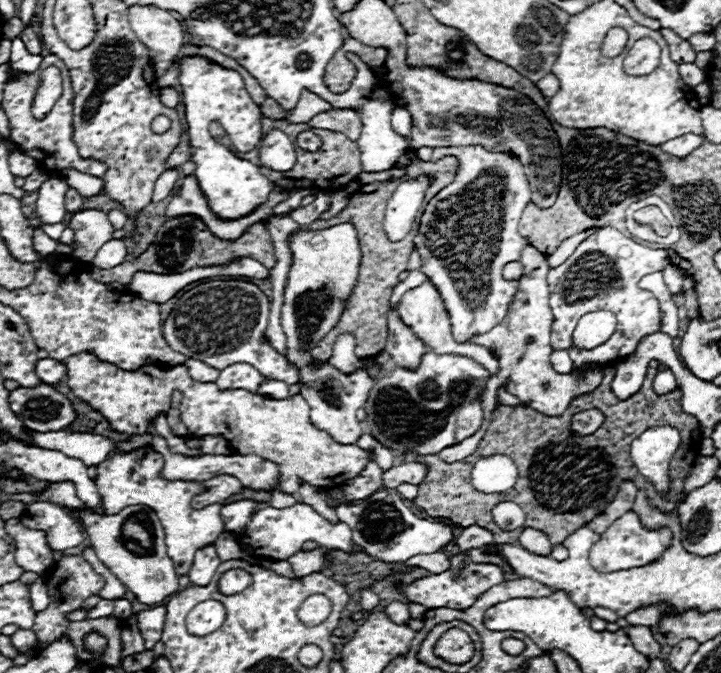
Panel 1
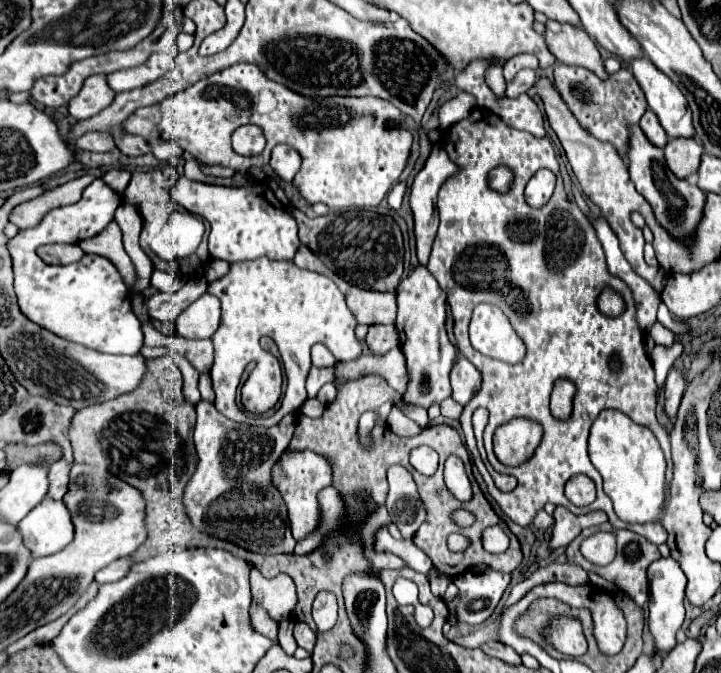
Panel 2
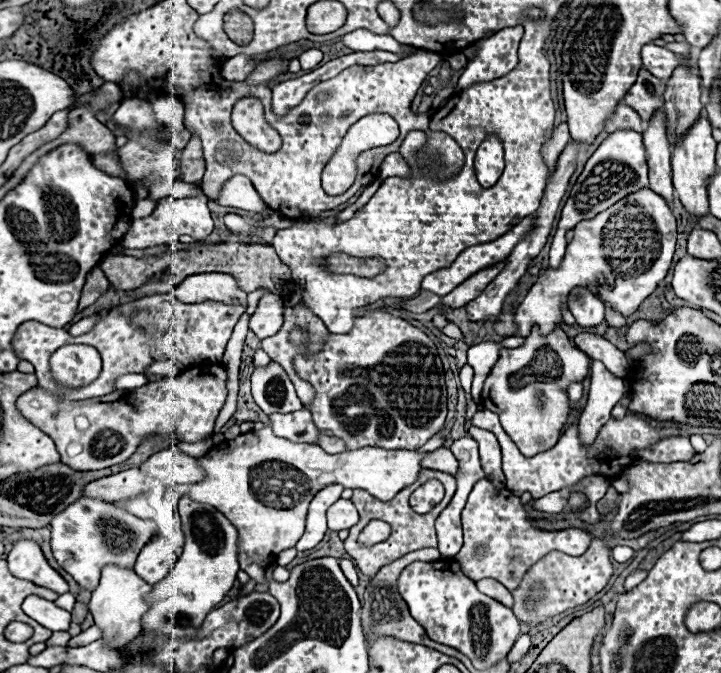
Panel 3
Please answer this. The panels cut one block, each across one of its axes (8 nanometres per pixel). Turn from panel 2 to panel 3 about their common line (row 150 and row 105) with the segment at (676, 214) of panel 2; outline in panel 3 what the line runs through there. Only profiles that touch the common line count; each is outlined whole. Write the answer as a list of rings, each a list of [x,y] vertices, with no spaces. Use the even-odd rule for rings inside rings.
[[[642,68],[638,72],[638,80],[624,96],[624,104],[634,108],[640,114],[640,118],[648,122],[652,118],[652,112],[660,110],[664,104],[664,88],[666,84],[662,80],[658,80],[656,76]]]

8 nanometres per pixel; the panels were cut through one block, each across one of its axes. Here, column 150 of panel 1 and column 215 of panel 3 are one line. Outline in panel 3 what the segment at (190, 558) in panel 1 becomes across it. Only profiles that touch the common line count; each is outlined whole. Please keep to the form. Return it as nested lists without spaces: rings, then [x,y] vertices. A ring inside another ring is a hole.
[[[270,426],[240,434],[234,440],[226,440],[218,448],[210,450],[200,458],[200,466],[206,470],[206,480],[196,484],[172,484],[166,490],[164,506],[156,516],[156,522],[166,538],[182,542],[182,528],[178,516],[178,500],[188,494],[192,500],[210,504],[218,512],[224,512],[236,530],[240,532],[240,568],[248,572],[258,584],[264,580],[264,568],[276,560],[276,556],[292,548],[302,532],[312,500],[310,492],[318,492],[328,484],[342,484],[344,488],[362,488],[368,490],[378,500],[392,500],[402,488],[416,482],[420,476],[422,460],[426,452],[416,450],[384,450],[376,446],[366,446],[358,450],[348,450],[340,456],[326,454],[316,444],[296,444],[286,438],[280,438],[272,432]],[[270,492],[270,494],[266,494]],[[270,498],[266,506],[266,500]],[[274,498],[274,500],[272,500]],[[278,508],[298,508],[298,514],[290,514]]]

